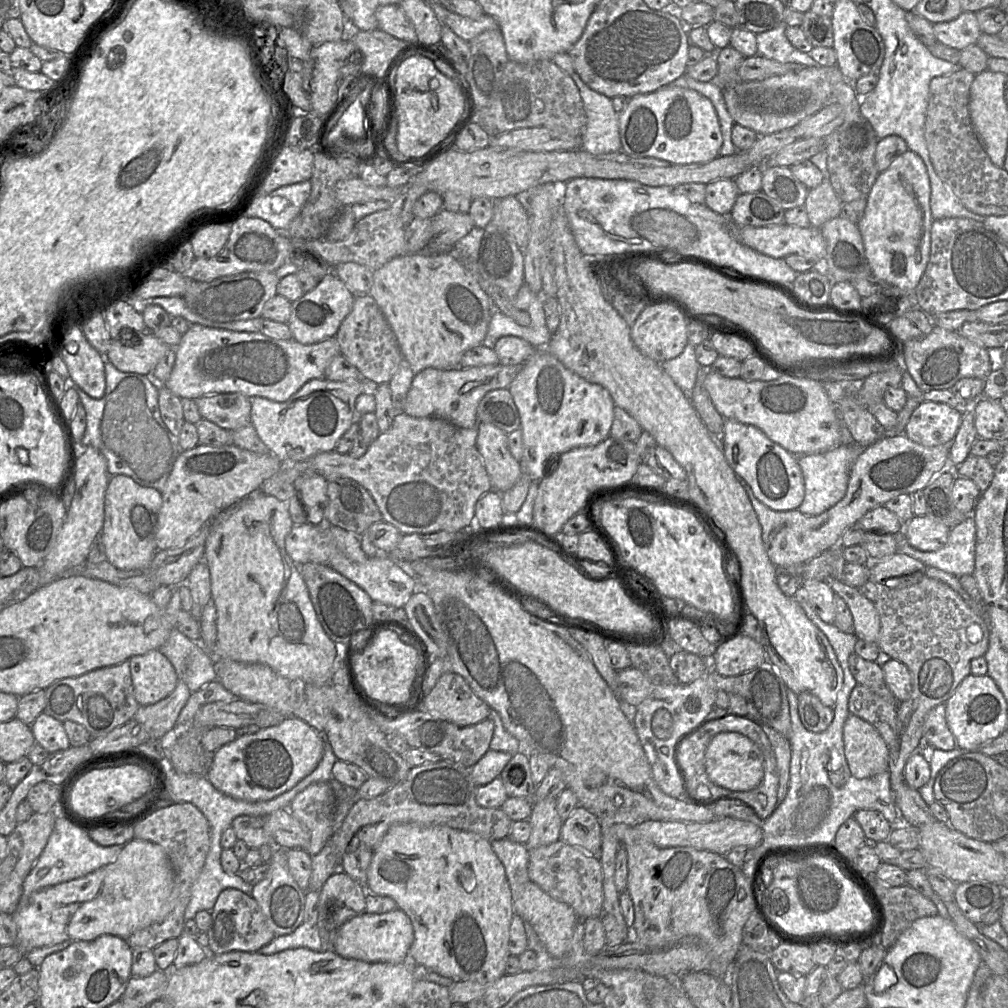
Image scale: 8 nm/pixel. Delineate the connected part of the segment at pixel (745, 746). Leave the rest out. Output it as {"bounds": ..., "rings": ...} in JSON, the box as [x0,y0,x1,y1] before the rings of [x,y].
{"bounds":[705,732,764,791],"rings":[[[721,732],[710,740],[705,752],[705,768],[711,782],[731,791],[749,791],[764,777],[763,757],[757,745],[738,732]]]}

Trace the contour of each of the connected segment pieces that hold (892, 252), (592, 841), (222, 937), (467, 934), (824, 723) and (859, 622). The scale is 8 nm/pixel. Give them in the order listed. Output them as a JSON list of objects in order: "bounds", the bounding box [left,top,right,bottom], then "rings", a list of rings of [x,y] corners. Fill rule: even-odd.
[{"bounds":[857,150,933,294],"rings":[[[907,150],[878,174],[867,196],[863,217],[857,223],[872,275],[906,294],[913,294],[929,261],[933,222],[930,192],[922,158]]]},{"bounds":[560,805,602,855],"rings":[[[578,805],[563,822],[560,840],[584,850],[591,855],[598,855],[602,845],[601,827],[598,817]]]},{"bounds":[206,888,276,954],"rings":[[[234,888],[223,890],[210,913],[211,925],[206,933],[211,954],[223,954],[230,951],[257,952],[276,937],[268,926],[257,901],[240,890]]]},{"bounds":[365,825,514,983],"rings":[[[393,825],[373,850],[365,888],[367,893],[391,897],[410,918],[414,931],[410,964],[454,981],[488,983],[505,974],[511,955],[509,935],[514,907],[504,866],[493,851],[491,841],[445,825]]]},{"bounds":[797,691,834,733],"rings":[[[808,691],[799,693],[797,699],[803,726],[815,733],[826,730],[833,720],[834,707],[825,706],[816,695]]]},{"bounds":[825,576,880,643],"rings":[[[828,576],[825,580],[834,593],[848,605],[854,621],[854,634],[859,640],[877,643],[880,633],[880,617],[875,604],[868,600],[858,588]]]}]

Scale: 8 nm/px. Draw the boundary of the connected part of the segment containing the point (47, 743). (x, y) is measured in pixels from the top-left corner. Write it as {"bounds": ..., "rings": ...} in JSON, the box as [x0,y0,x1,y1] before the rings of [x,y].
{"bounds":[30,711,71,753],"rings":[[[44,711],[30,727],[36,743],[49,753],[65,750],[71,746],[64,724]]]}

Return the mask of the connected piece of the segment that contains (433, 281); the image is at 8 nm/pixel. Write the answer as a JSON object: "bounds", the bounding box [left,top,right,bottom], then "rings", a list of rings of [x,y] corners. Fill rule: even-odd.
{"bounds":[369,251,495,374],"rings":[[[451,251],[443,253],[407,253],[399,255],[373,271],[373,285],[369,291],[391,330],[414,374],[426,368],[452,370],[461,368],[462,356],[482,345],[495,307],[480,287],[477,279],[462,265]]]}

